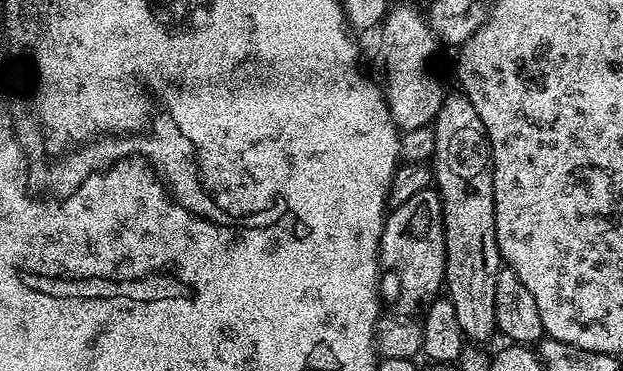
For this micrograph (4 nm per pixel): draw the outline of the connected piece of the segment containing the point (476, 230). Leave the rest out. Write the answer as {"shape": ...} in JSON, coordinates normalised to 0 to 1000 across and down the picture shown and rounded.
{"shape":[[[743,251],[716,253],[701,318],[692,340],[698,364],[697,412],[692,426],[698,512],[708,531],[714,596],[714,771],[717,803],[730,822],[740,895],[761,927],[783,927],[790,903],[799,900],[795,844],[795,757],[807,725],[801,650],[795,639],[795,520],[791,518],[791,404],[762,283]]]}

